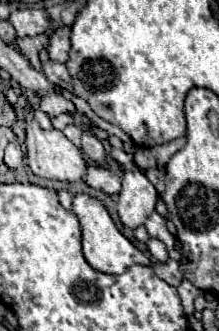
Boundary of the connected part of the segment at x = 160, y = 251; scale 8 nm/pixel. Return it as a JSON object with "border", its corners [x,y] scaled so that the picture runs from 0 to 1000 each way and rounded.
{"border":[[[676,722],[676,752],[685,752],[685,764],[703,770],[703,782],[721,782],[731,795],[749,795],[749,789],[767,789],[776,776],[767,776],[767,752],[758,752],[758,740],[731,728],[731,722]]]}

